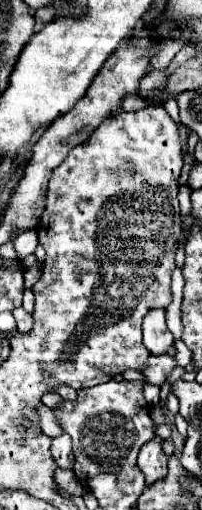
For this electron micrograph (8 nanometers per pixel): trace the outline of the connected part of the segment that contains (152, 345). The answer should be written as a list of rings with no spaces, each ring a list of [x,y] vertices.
[[[156,308],[156,310],[148,312],[142,328],[144,328],[144,346],[148,348],[148,352],[152,356],[166,354],[166,350],[174,344],[174,336],[166,328],[162,308]]]

